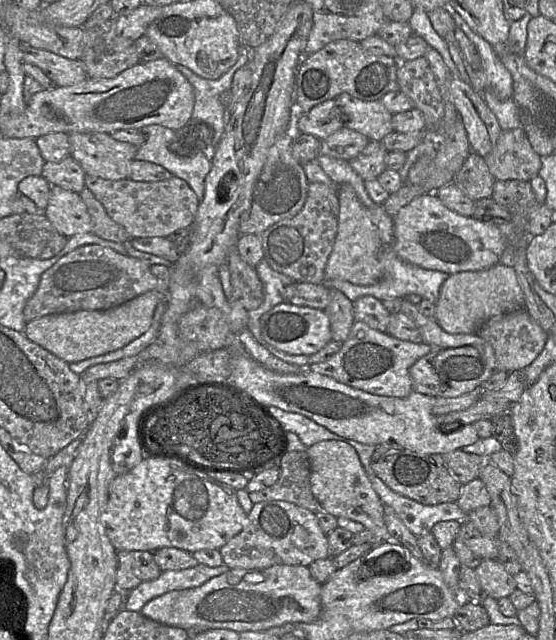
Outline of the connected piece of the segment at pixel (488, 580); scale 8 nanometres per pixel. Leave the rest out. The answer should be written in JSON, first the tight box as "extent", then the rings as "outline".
{"extent":[474,559,516,600],"outline":[[[496,559],[481,560],[474,569],[484,595],[499,600],[508,597],[516,589],[516,582]]]}

